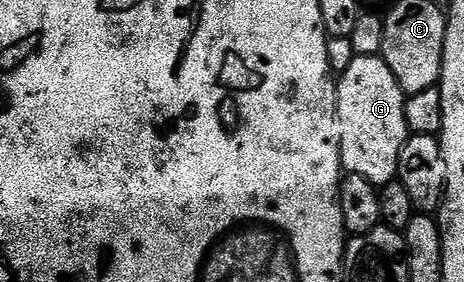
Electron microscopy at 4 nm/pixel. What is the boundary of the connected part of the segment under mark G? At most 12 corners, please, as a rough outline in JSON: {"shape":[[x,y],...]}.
{"shape":[[378,56],[339,75],[341,167],[397,176],[405,92]]}

